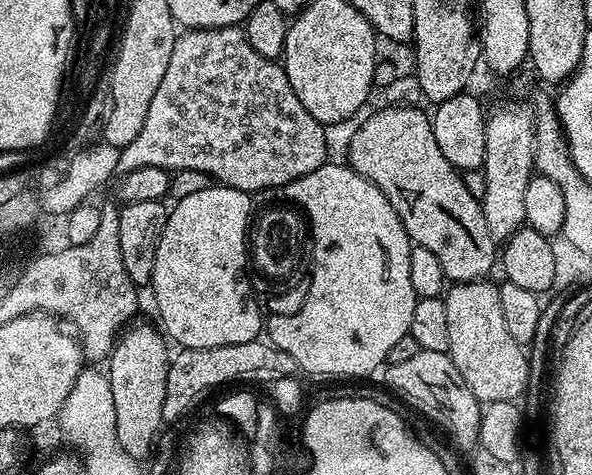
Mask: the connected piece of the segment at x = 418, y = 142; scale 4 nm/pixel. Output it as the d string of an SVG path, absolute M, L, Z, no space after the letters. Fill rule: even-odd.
M393 105L375 110L352 137L348 165L388 197L411 244L432 252L451 284L482 281L493 267L495 270L496 242L488 233L482 204L468 193L458 168L440 153L427 112Z

